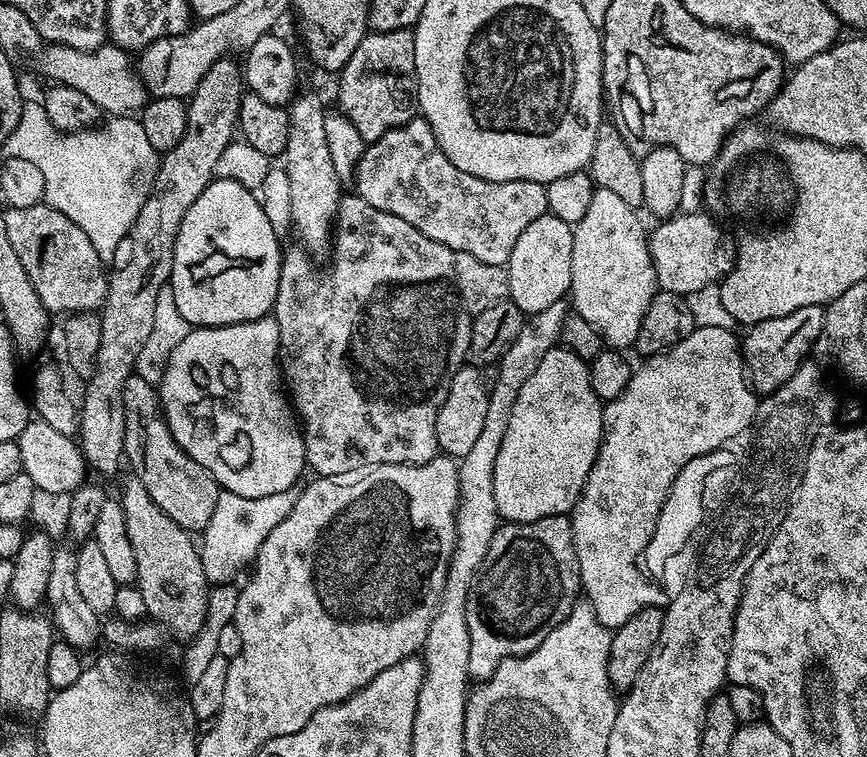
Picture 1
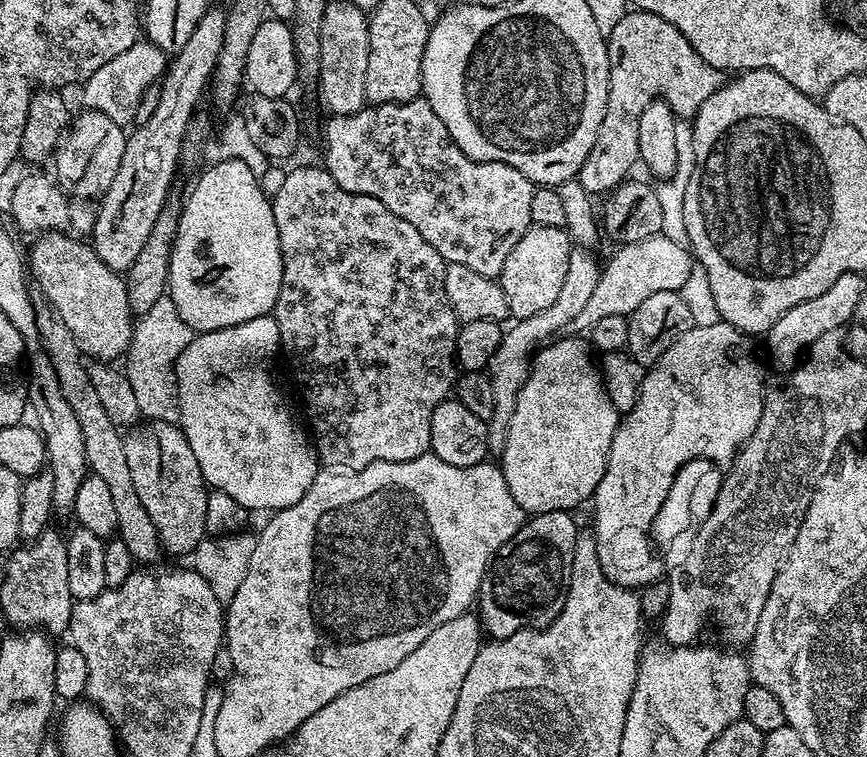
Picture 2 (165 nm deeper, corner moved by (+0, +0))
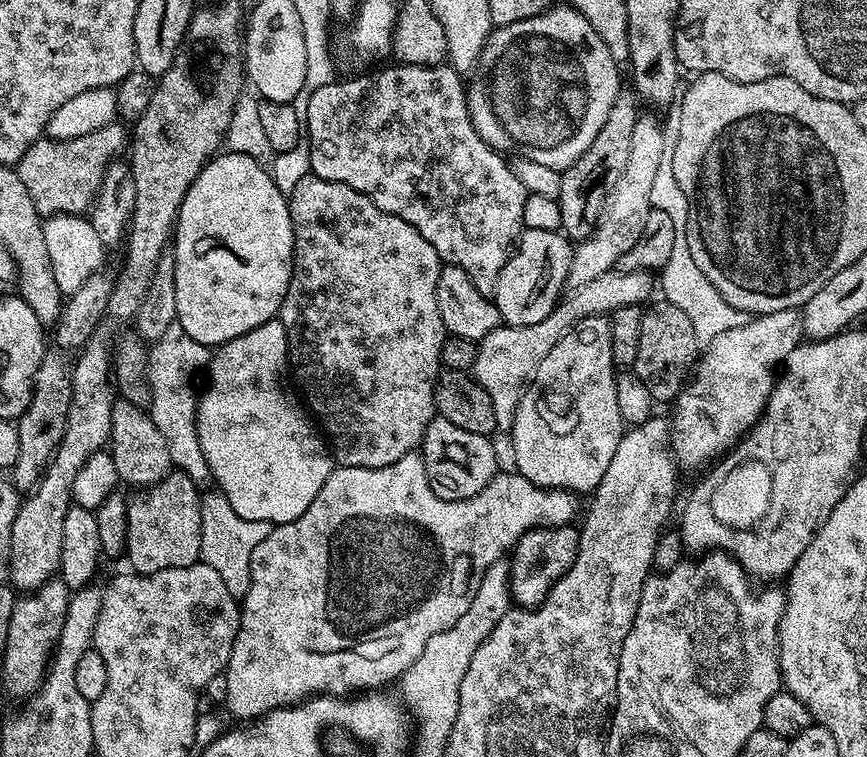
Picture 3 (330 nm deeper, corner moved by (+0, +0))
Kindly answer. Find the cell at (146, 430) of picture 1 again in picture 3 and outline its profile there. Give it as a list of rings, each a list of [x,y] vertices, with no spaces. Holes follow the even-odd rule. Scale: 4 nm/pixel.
[[[177,470],[169,472],[164,480],[151,487],[141,487],[137,496],[128,503],[128,529],[126,530],[126,559],[132,563],[133,573],[149,576],[158,570],[185,568],[200,560],[202,546],[202,510],[200,509],[201,489],[186,474]]]

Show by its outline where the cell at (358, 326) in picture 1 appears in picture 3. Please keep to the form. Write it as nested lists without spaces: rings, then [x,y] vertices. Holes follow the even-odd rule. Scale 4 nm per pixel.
[[[309,174],[302,178],[302,182],[298,182],[298,186],[294,186],[288,196],[288,209],[292,219],[292,277],[282,298],[278,319],[286,330],[288,362],[291,375],[296,375],[295,387],[315,423],[322,429],[337,465],[346,468],[390,466],[398,462],[398,458],[417,451],[423,445],[426,426],[430,426],[430,422],[437,415],[432,368],[441,367],[440,354],[446,339],[442,314],[438,314],[436,293],[438,274],[442,267],[440,255],[438,250],[434,250],[434,246],[430,246],[430,242],[426,242],[426,238],[422,238],[422,234],[418,234],[418,230],[414,230],[414,226],[410,226],[410,222],[374,206],[368,196],[345,184]]]

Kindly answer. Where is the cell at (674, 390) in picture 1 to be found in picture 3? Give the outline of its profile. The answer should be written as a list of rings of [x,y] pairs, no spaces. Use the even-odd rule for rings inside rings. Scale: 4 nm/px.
[[[787,308],[757,315],[749,319],[747,324],[726,330],[726,334],[718,334],[713,340],[707,341],[690,379],[674,401],[676,417],[670,420],[670,447],[681,469],[700,468],[715,452],[727,453],[740,437],[756,426],[768,407],[768,398],[778,379],[778,369],[790,350],[802,342],[803,336],[801,313],[795,308]]]

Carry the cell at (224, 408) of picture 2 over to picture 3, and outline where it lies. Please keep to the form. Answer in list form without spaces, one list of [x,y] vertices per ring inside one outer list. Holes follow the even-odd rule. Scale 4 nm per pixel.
[[[279,319],[267,320],[262,326],[250,330],[230,342],[219,345],[211,353],[210,363],[206,369],[208,385],[205,386],[204,392],[202,388],[202,391],[199,393],[196,406],[198,442],[202,446],[202,454],[206,454],[206,462],[210,462],[210,470],[212,471],[212,480],[215,487],[228,499],[230,506],[234,506],[234,514],[238,514],[242,518],[250,518],[251,520],[267,520],[273,526],[285,524],[301,516],[306,510],[306,506],[310,506],[310,502],[314,502],[314,498],[318,498],[318,490],[322,490],[322,482],[326,482],[326,478],[334,467],[334,460],[330,455],[329,445],[326,443],[325,437],[318,431],[317,425],[314,423],[307,407],[301,403],[295,391],[292,391],[293,393],[288,392],[287,386],[284,385],[284,372],[286,376],[289,368],[286,330],[280,325]]]

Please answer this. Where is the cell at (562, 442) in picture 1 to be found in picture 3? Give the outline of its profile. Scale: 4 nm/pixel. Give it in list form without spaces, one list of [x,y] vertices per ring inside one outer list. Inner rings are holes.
[[[607,315],[582,318],[571,332],[564,333],[558,346],[554,346],[554,350],[550,350],[536,367],[536,376],[516,411],[510,429],[515,471],[540,488],[564,488],[577,494],[595,492],[626,431],[622,413],[618,411],[617,375],[612,362],[610,319]]]

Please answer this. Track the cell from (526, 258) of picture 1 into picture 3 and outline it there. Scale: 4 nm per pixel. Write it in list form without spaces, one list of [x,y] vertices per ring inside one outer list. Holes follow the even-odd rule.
[[[529,228],[521,232],[515,252],[506,262],[506,266],[502,266],[502,274],[498,274],[494,293],[504,324],[534,326],[534,322],[542,322],[542,318],[546,318],[546,314],[554,310],[556,303],[562,299],[568,282],[573,251],[568,237],[560,232]]]

